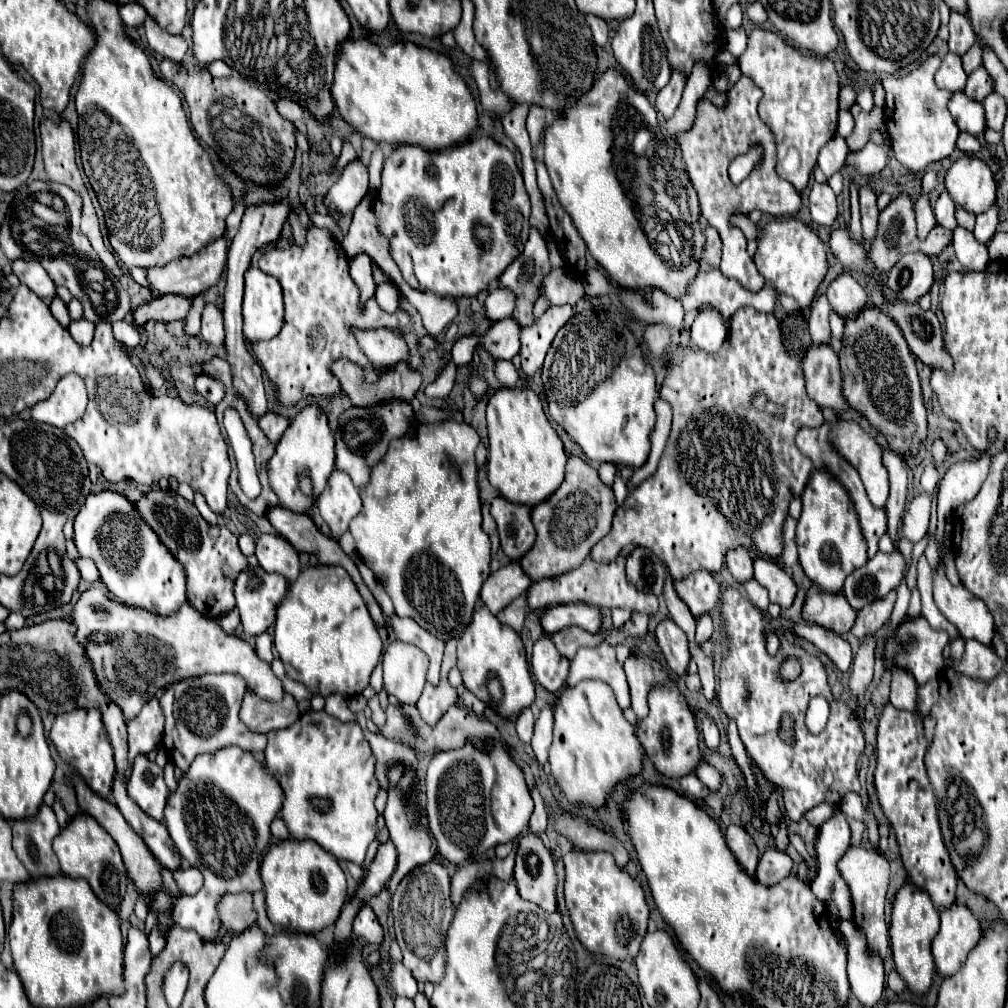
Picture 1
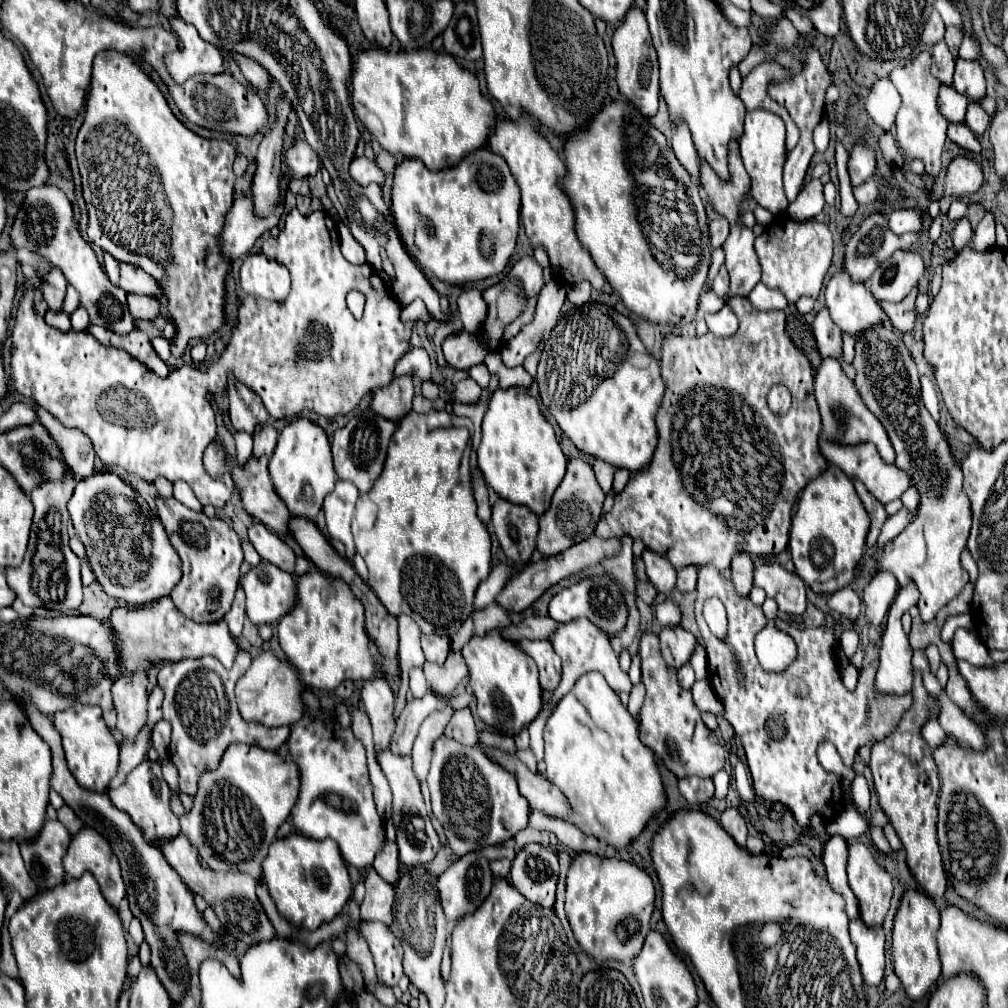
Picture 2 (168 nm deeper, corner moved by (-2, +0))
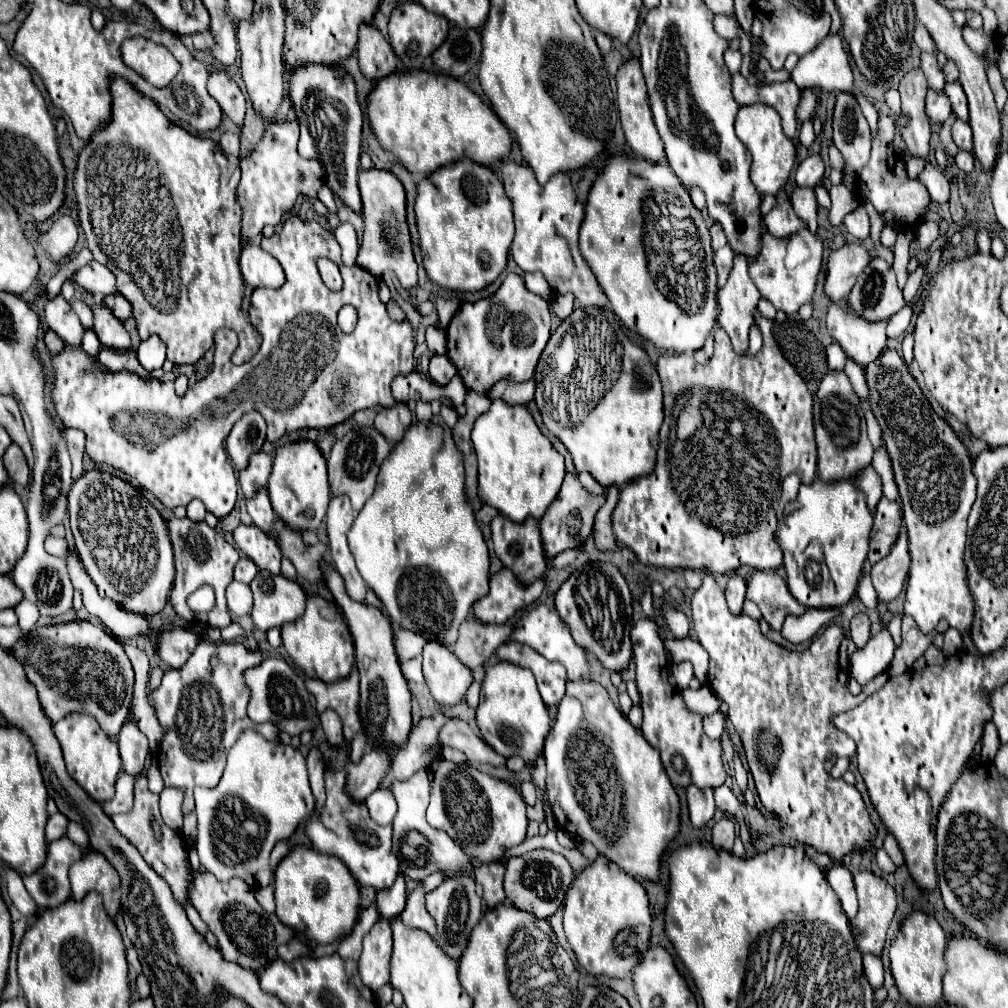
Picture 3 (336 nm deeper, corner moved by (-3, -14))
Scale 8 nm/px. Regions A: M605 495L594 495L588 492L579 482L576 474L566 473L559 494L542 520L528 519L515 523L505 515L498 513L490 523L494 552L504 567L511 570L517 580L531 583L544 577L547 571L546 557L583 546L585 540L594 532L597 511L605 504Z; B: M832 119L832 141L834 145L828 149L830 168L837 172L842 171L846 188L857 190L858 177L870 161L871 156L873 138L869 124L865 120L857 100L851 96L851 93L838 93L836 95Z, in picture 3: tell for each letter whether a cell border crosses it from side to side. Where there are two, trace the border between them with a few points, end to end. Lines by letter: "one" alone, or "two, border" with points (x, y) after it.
A: two, border (539, 521), (541, 547), (546, 556)
B: two, border (834, 144), (842, 155), (843, 170)

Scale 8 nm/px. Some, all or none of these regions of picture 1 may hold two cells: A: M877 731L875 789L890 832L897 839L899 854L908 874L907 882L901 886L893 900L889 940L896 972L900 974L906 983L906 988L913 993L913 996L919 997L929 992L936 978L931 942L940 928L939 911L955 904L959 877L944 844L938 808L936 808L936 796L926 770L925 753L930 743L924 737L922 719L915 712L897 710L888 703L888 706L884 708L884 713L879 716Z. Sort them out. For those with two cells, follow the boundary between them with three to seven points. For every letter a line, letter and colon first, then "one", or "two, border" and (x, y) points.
A: two, border (908, 880), (928, 895), (933, 906), (938, 911)

